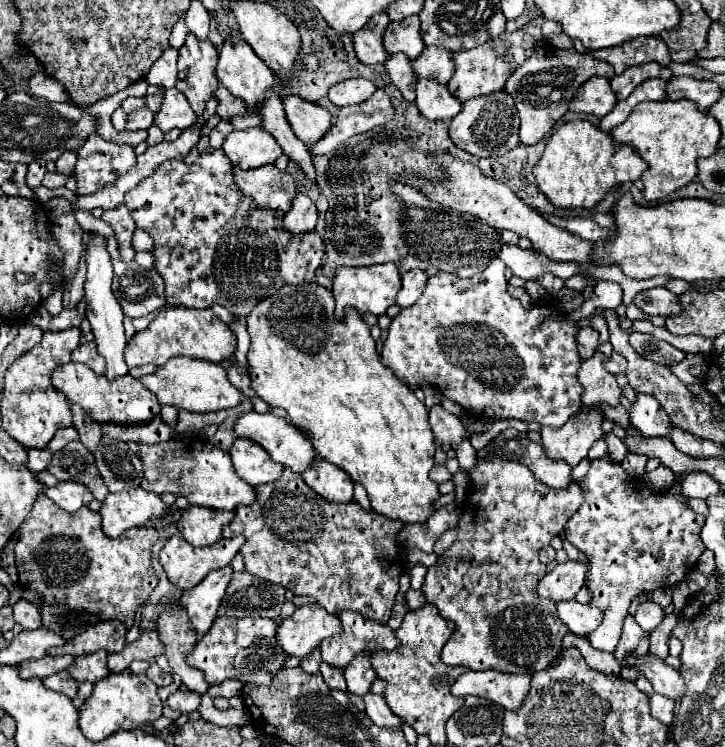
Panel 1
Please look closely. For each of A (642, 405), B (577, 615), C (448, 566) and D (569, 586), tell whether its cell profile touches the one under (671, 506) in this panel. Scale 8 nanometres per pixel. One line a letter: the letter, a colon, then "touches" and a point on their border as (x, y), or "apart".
A: apart
B: touches (601, 618)
C: touches (577, 510)
D: touches (586, 574)

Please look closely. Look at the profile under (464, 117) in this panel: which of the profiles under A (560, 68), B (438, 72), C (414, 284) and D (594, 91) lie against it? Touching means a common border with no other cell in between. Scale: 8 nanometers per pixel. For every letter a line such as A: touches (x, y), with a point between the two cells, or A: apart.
A: touches (517, 113)
B: apart
C: apart
D: apart

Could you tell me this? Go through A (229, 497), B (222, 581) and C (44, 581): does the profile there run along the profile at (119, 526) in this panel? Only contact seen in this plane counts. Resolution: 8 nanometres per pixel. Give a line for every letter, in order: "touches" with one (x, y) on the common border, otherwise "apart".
A: touches (149, 491)
B: apart
C: touches (122, 533)

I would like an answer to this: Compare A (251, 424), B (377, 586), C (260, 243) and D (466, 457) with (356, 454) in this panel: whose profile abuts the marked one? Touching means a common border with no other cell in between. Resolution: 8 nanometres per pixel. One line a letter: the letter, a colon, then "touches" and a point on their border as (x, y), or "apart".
A: touches (306, 432)
B: touches (387, 516)
C: touches (275, 292)
D: apart

